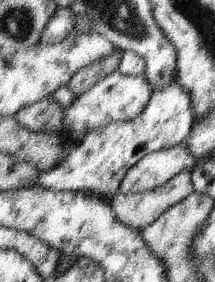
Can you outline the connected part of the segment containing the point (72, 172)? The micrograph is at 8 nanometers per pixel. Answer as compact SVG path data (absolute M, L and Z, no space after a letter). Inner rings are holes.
M174 78L167 89L154 90L148 106L137 117L128 121L113 121L80 136L64 134L64 157L53 168L38 173L37 184L52 191L85 191L111 202L120 193L120 186L128 170L140 158L187 140L194 124L191 96Z

